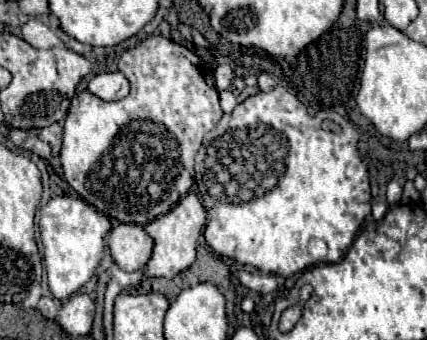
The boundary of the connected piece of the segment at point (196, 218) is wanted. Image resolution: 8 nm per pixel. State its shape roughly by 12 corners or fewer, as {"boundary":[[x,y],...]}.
{"boundary":[[189,193],[147,223],[149,277],[175,277],[195,261],[207,209]]}

